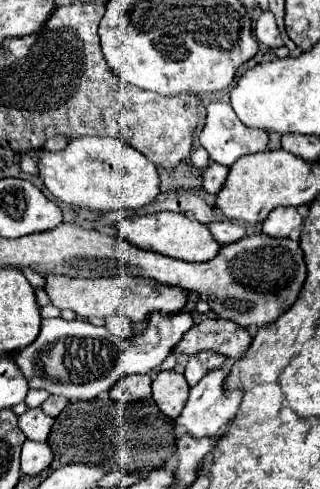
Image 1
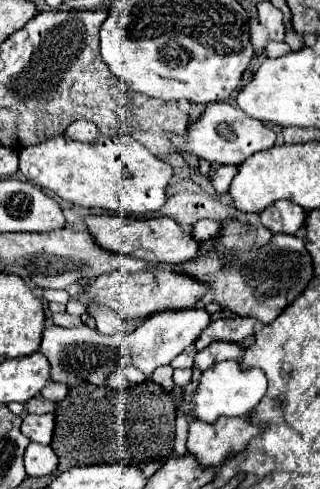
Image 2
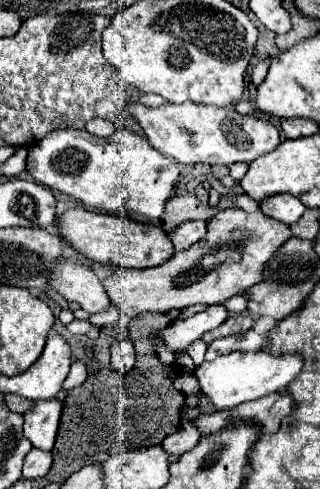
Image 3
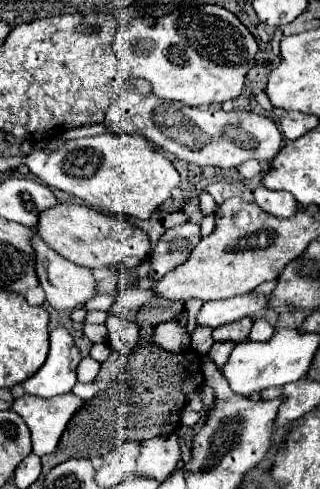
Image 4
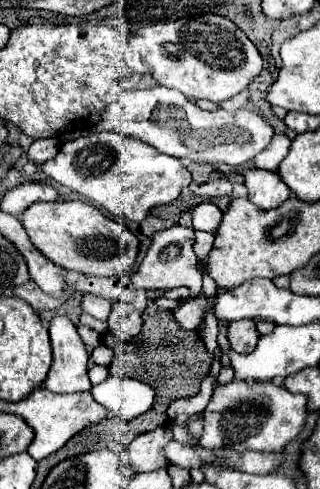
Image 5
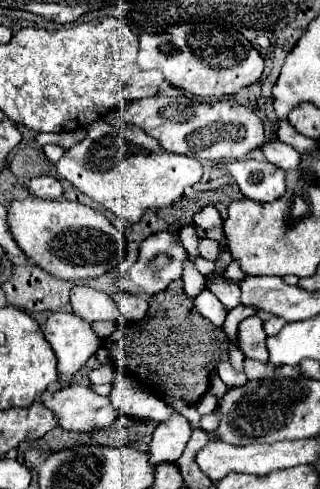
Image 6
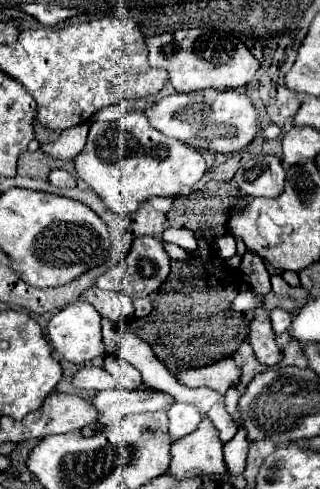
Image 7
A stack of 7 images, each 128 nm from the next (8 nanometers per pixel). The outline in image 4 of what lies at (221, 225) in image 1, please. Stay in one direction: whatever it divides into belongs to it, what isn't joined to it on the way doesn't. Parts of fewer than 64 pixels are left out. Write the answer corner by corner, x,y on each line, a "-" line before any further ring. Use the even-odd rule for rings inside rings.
186,222
182,226
164,232
164,236
158,240
148,258
150,262
148,276
152,280
158,280
168,270
180,266
184,260
188,260
192,248
198,242
200,242
200,226
192,222

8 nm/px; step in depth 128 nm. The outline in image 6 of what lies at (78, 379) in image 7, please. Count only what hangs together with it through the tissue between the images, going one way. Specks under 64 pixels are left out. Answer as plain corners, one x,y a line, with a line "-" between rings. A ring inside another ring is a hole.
104,364
96,370
92,370
88,378
92,384
112,384
116,380
116,368
114,368
114,364

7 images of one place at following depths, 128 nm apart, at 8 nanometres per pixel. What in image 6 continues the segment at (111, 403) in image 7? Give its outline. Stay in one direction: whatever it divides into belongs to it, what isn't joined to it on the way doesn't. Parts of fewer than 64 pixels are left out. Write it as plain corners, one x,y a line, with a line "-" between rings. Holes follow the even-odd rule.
82,386
58,390
52,400
44,402
44,406
56,414
64,430
72,432
110,428
116,420
116,408
110,404
110,398

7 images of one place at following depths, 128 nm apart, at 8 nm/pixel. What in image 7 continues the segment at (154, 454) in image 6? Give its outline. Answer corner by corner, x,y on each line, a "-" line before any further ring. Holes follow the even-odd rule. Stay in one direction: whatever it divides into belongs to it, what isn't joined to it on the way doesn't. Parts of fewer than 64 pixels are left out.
172,404
168,410
168,418
170,418
168,432
172,432
174,440
194,432
202,420
198,406
192,404

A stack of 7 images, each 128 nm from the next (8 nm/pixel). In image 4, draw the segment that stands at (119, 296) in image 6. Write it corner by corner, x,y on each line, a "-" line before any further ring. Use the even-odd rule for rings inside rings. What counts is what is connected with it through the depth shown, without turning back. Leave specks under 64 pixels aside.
110,314
108,320
106,320
106,328
108,328
110,344
122,356
128,356
132,352
132,348
136,346
136,342
138,342
138,330
140,330
138,324
130,322
130,320
122,320
122,318

